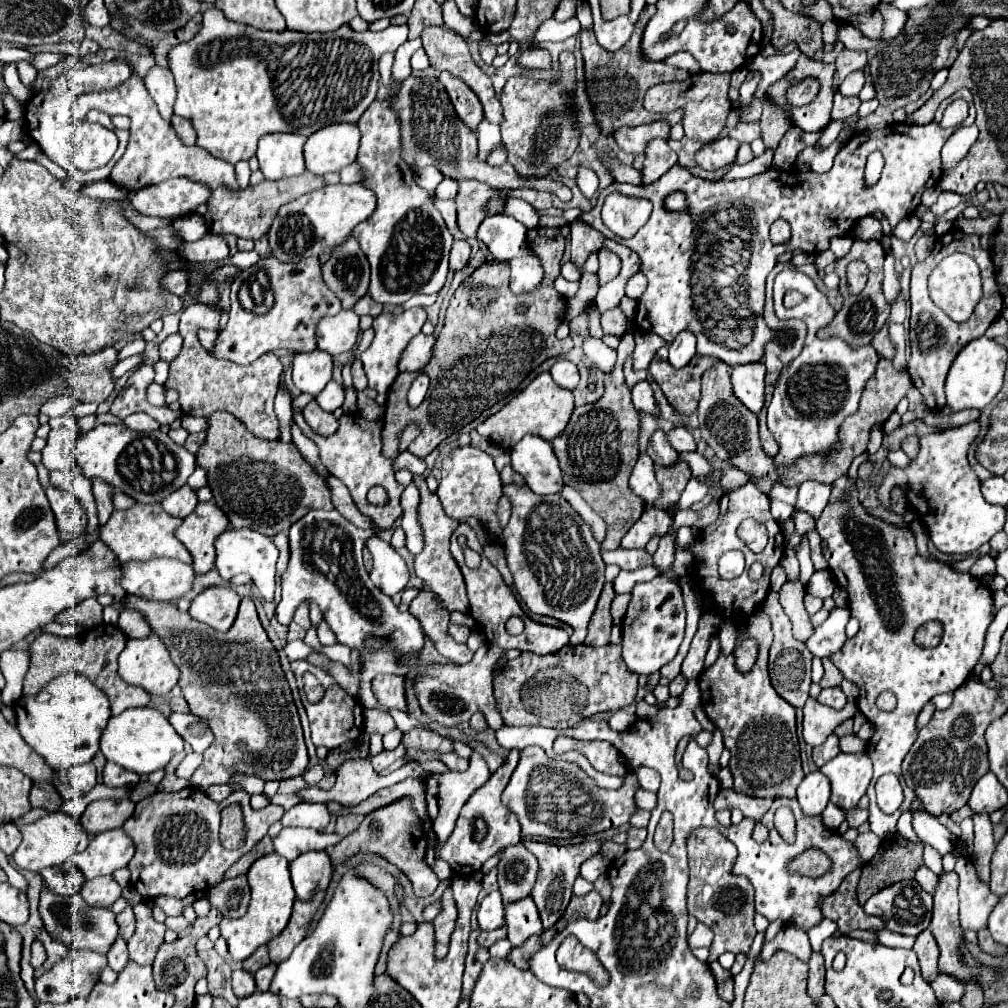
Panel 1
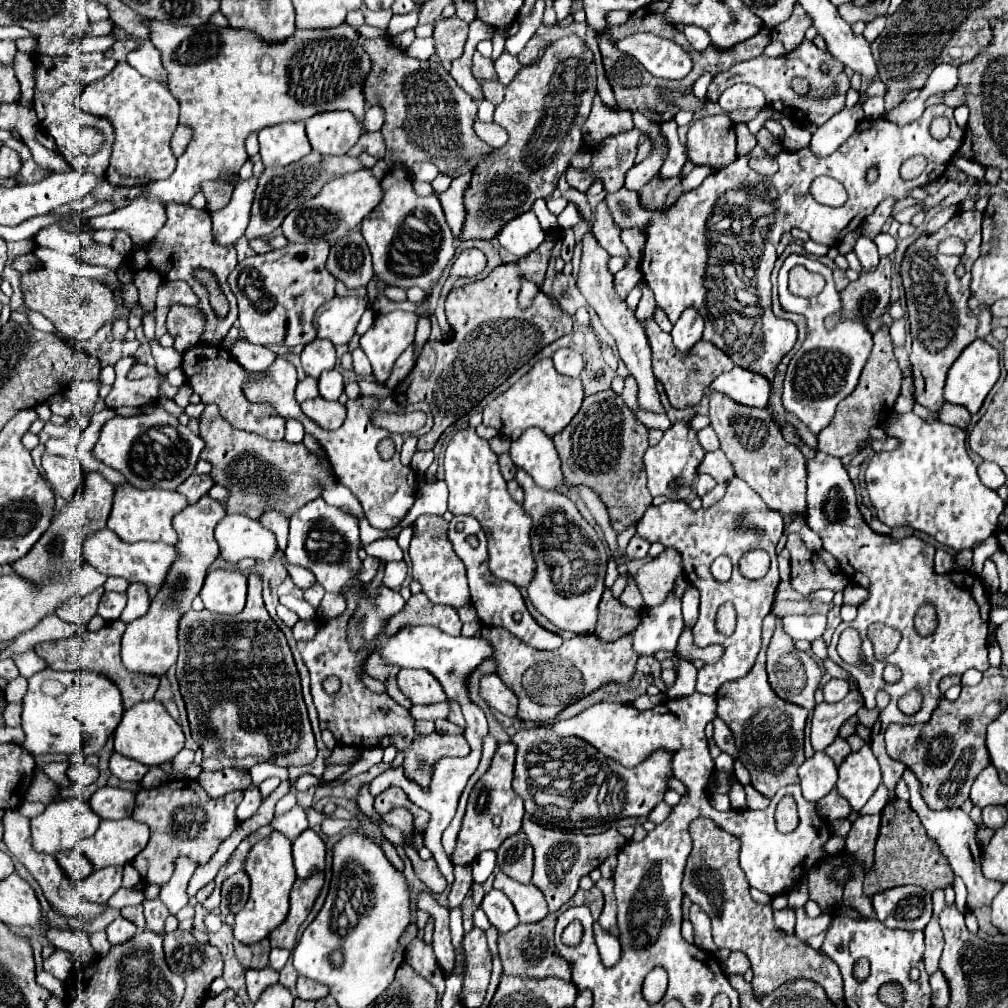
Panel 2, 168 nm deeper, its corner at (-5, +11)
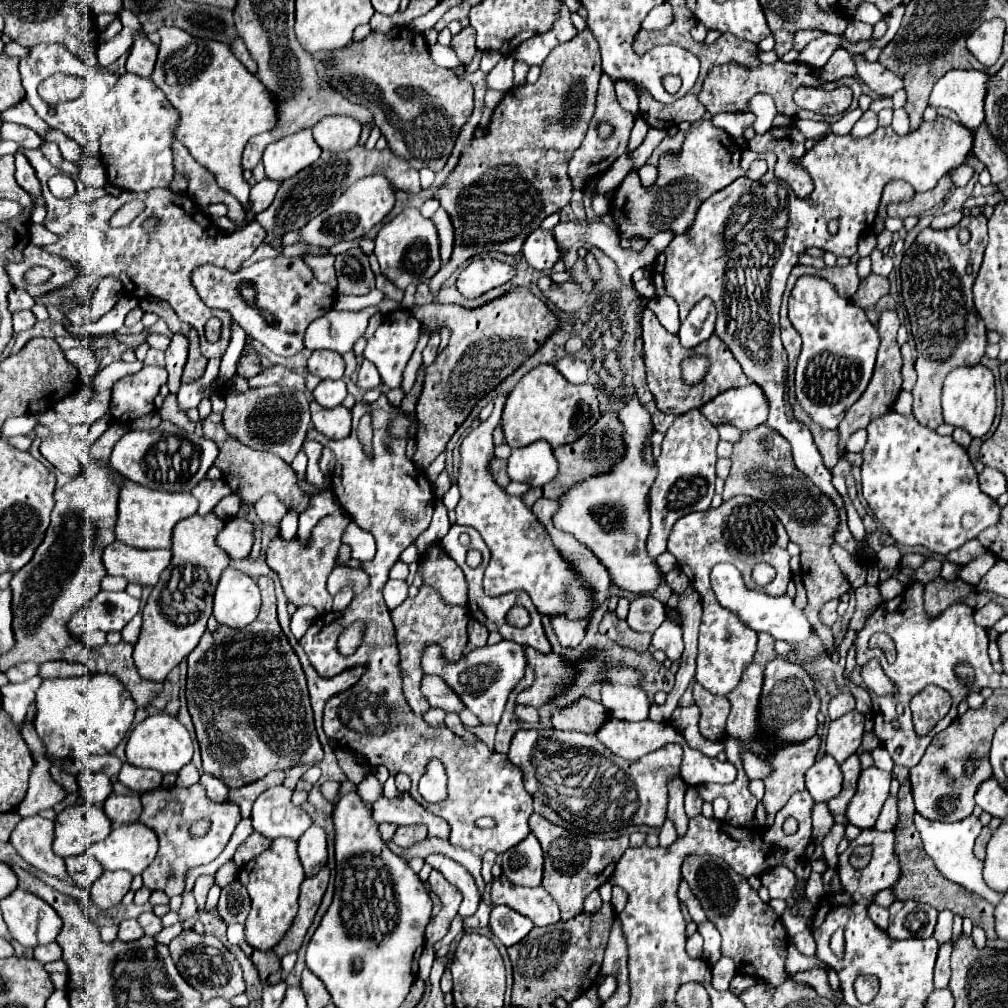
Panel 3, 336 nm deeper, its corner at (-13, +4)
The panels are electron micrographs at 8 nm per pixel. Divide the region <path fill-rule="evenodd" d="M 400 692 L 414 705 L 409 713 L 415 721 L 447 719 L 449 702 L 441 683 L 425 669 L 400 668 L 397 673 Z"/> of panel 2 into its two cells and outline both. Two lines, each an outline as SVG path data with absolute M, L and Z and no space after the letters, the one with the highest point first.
M400 668L397 682L400 692L414 705L433 705L448 700L441 683L425 669Z
M440 702L433 705L413 705L409 709L409 713L415 721L419 719L436 721L439 719L447 719L449 716L449 702Z

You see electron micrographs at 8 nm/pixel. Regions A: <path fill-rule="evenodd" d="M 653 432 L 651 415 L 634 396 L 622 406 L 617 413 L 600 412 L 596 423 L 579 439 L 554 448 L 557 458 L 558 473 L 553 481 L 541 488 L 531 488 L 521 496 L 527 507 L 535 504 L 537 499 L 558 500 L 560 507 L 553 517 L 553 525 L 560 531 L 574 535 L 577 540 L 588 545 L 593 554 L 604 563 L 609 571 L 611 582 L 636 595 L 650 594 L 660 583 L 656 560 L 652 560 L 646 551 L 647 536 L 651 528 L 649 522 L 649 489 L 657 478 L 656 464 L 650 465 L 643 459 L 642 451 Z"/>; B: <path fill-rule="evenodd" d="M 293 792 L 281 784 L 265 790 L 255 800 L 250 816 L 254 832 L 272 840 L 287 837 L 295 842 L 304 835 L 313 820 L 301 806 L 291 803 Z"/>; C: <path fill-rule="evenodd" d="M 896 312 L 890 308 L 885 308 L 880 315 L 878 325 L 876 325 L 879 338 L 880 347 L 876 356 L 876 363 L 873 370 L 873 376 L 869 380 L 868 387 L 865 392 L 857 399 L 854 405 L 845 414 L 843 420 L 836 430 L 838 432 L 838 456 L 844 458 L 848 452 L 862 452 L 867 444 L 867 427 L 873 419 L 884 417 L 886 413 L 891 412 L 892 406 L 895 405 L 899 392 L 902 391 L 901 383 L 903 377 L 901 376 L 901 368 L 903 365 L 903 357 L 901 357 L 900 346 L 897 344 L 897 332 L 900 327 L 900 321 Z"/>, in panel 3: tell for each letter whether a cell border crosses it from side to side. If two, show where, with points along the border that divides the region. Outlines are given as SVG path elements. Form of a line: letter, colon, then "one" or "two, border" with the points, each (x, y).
A: two, border (617, 413), (626, 445), (622, 459), (605, 473), (584, 478), (573, 485), (559, 500)
B: one
C: two, border (865, 428), (859, 428), (847, 440), (846, 449), (848, 451)

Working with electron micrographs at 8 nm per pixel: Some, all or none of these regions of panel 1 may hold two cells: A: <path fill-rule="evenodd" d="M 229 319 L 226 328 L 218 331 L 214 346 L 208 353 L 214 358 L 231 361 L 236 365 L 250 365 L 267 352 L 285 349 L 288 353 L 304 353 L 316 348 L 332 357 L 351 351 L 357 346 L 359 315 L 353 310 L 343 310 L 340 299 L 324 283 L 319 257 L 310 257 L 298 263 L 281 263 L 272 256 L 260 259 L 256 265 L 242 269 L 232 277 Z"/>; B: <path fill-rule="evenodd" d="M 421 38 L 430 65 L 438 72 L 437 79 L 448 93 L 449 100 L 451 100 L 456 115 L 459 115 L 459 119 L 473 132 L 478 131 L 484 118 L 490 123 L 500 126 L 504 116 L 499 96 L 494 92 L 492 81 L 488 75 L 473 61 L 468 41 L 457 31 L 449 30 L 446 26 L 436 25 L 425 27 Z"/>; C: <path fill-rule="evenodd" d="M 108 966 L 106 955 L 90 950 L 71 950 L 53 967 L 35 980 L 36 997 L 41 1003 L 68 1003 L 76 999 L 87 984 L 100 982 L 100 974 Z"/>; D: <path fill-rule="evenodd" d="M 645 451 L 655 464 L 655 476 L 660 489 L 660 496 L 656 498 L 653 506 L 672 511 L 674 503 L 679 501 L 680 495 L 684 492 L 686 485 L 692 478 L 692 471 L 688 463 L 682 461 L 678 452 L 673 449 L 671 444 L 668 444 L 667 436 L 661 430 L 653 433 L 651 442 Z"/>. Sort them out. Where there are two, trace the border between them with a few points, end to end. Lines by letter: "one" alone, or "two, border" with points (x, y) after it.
A: two, border (342, 310), (333, 315), (324, 316), (317, 323), (315, 327), (317, 347)
B: two, border (438, 72), (446, 71), (459, 78), (477, 97), (485, 117)
C: one
D: two, border (680, 460), (670, 466), (655, 464)

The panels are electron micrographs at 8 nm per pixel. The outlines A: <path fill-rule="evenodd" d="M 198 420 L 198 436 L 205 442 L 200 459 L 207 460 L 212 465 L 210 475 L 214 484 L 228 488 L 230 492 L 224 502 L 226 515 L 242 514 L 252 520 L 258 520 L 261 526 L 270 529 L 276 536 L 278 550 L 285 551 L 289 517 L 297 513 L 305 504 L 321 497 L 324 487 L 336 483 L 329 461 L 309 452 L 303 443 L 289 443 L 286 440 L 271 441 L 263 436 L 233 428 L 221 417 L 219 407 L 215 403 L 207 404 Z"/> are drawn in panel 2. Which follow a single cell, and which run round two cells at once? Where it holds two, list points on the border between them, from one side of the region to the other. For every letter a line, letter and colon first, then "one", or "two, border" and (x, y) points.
A: two, border (288, 517), (278, 510), (267, 510), (257, 519)

